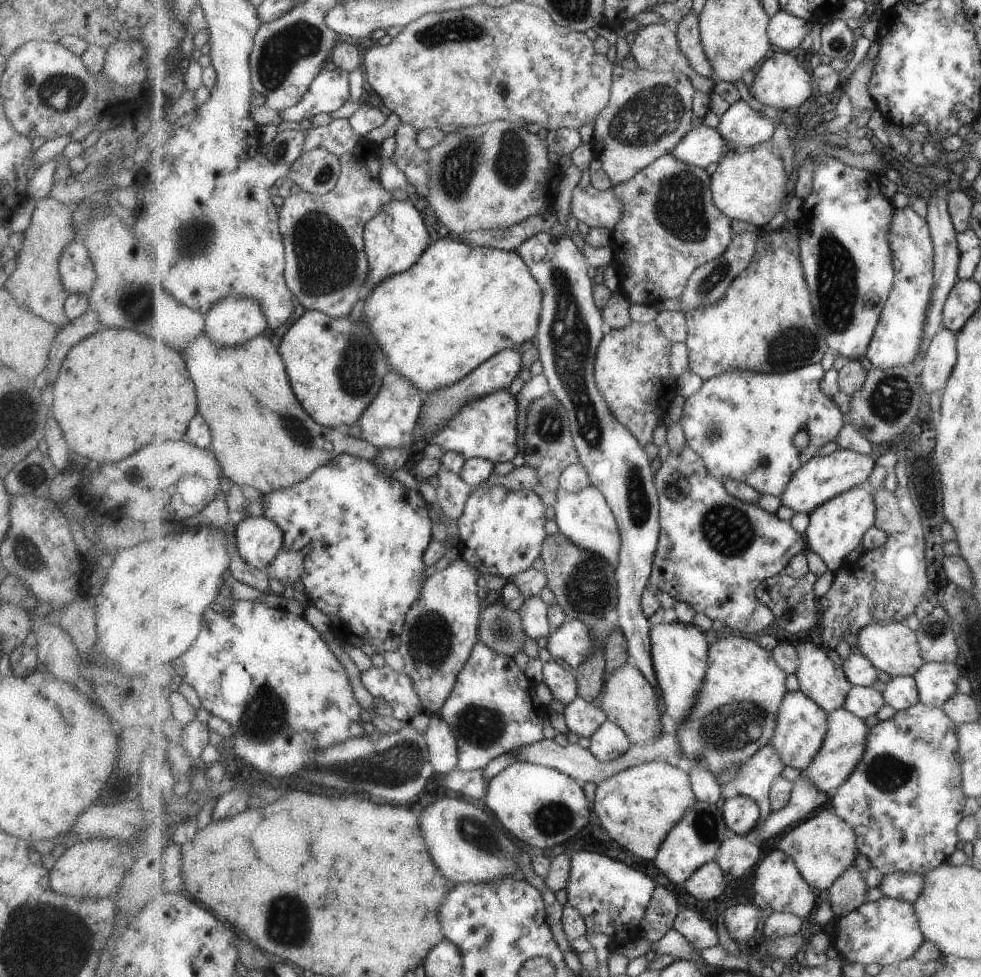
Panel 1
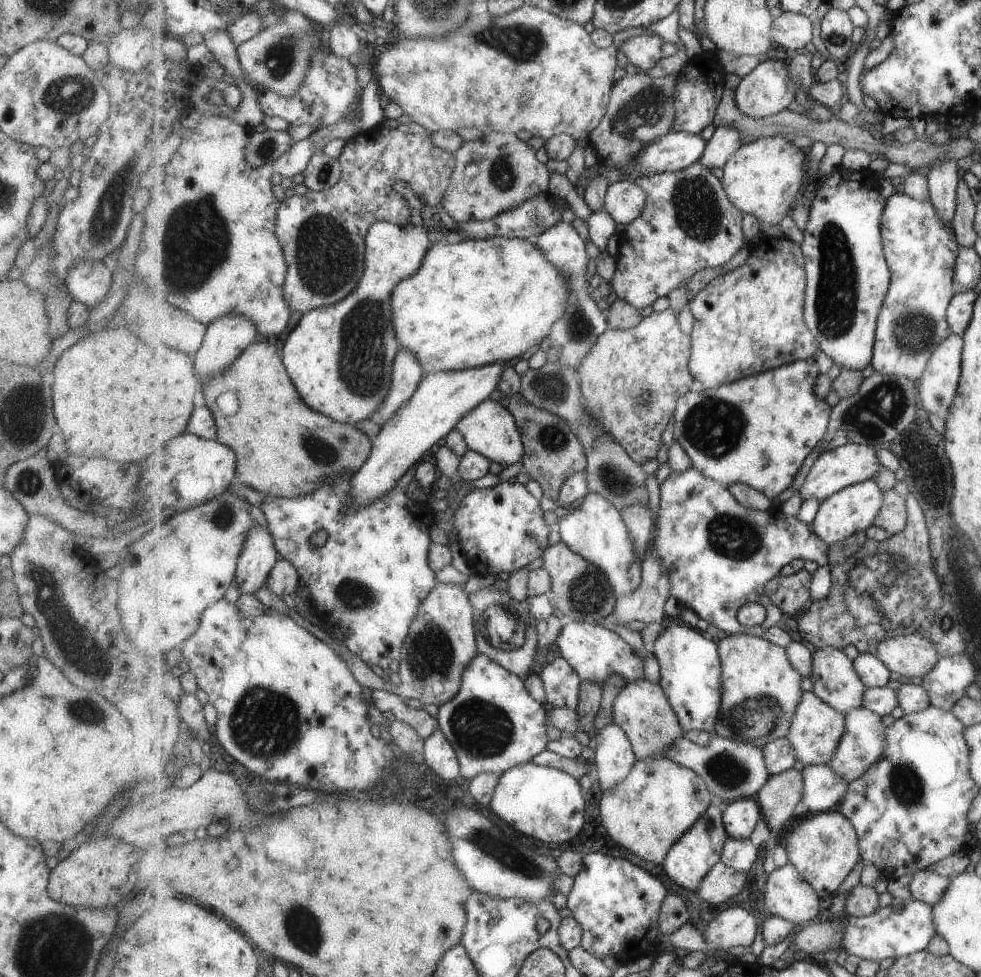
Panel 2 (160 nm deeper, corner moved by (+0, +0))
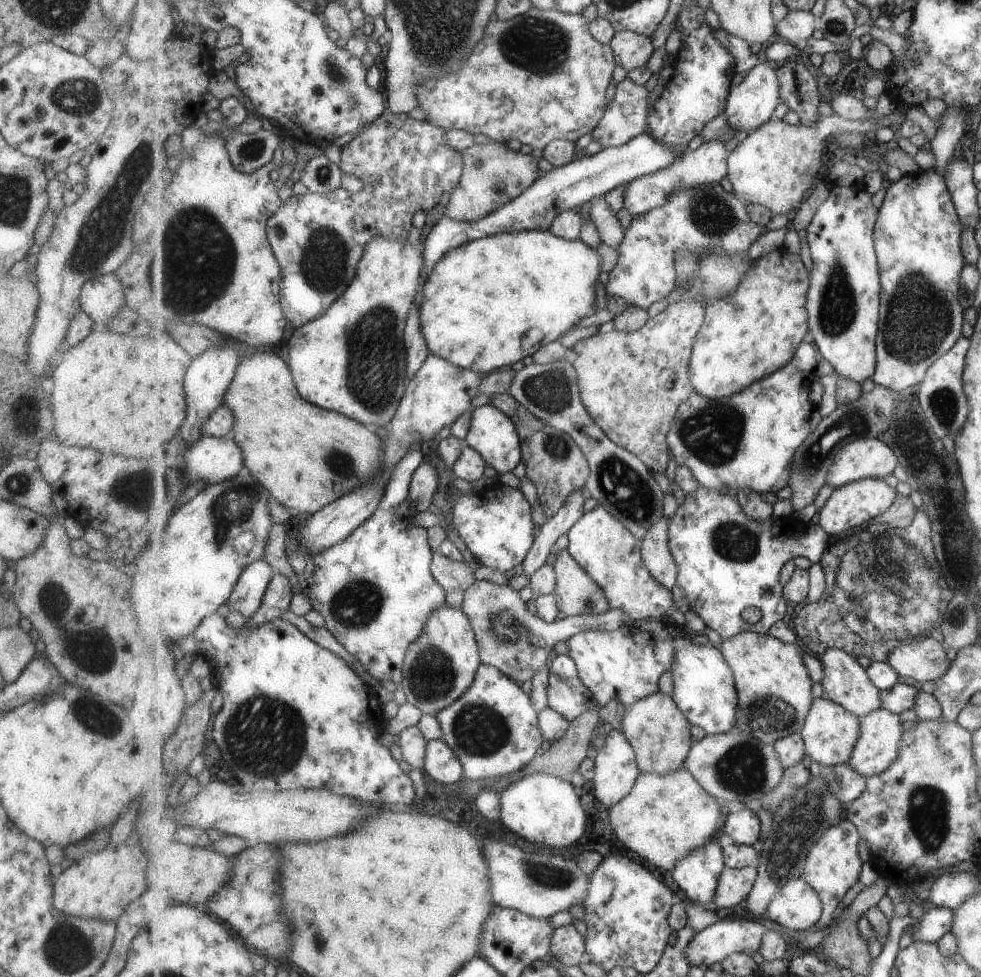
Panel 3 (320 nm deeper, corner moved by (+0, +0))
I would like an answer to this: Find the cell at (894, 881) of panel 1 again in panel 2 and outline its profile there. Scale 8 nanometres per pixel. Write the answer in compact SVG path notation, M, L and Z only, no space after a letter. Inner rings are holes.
M929 868L923 869L913 876L909 890L913 898L935 906L945 896L952 878L941 876Z

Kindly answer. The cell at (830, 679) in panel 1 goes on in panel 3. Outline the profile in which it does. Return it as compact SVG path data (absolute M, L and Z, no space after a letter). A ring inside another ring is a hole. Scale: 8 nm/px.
M832 648L820 659L824 664L825 672L825 678L821 682L824 688L821 696L824 699L835 701L859 717L865 717L869 713L882 708L884 704L883 691L877 688L877 685L869 676L868 670L863 668L852 654L843 649Z

